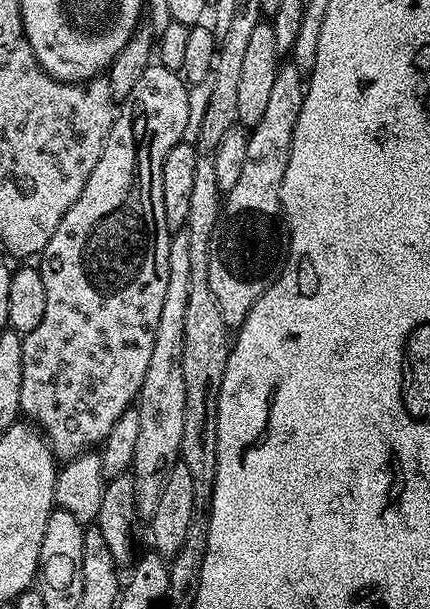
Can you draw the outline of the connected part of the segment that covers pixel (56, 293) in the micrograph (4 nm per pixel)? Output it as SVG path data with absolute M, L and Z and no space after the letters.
M150 65L146 69L146 73L142 73L141 79L134 84L134 89L130 89L130 93L119 104L116 112L116 120L112 122L110 133L106 137L106 145L102 149L102 157L98 157L98 165L94 165L94 173L90 173L90 181L86 181L86 189L82 189L82 197L78 197L78 201L74 201L74 205L70 205L70 209L66 213L66 217L62 217L62 221L58 221L58 229L54 229L54 237L50 237L50 241L46 245L46 249L40 252L41 267L39 269L42 277L42 285L46 288L46 313L42 317L42 322L38 324L38 329L34 329L30 334L23 336L24 344L22 345L22 405L20 410L25 420L31 421L42 432L48 441L49 447L52 448L55 458L60 461L69 459L77 459L79 455L83 455L86 451L91 451L97 445L103 444L106 433L110 433L110 428L114 426L114 421L118 421L118 417L122 417L122 413L126 413L135 404L140 390L142 389L142 377L146 377L146 369L150 365L150 353L154 349L154 333L158 333L158 317L162 317L162 305L166 298L166 281L168 280L168 258L170 257L170 241L172 235L166 229L166 209L162 209L162 165L166 161L166 153L170 153L170 149L174 149L174 145L178 145L184 138L184 130L186 129L186 117L190 117L190 101L188 100L189 84L177 72L166 69L159 65Z

